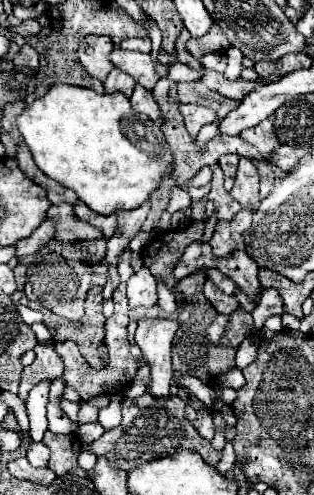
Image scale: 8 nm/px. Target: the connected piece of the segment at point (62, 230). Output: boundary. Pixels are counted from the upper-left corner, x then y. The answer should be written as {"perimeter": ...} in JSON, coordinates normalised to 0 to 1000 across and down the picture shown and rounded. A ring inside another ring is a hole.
{"perimeter":[[[188,412],[188,416],[169,416],[150,432],[150,444],[156,440],[182,440],[182,477],[169,477],[175,485],[194,485],[194,489],[239,489],[239,485],[303,485],[303,481],[322,481],[322,465],[271,453],[271,448],[252,448],[239,436],[232,436],[232,416],[226,412]]]}

